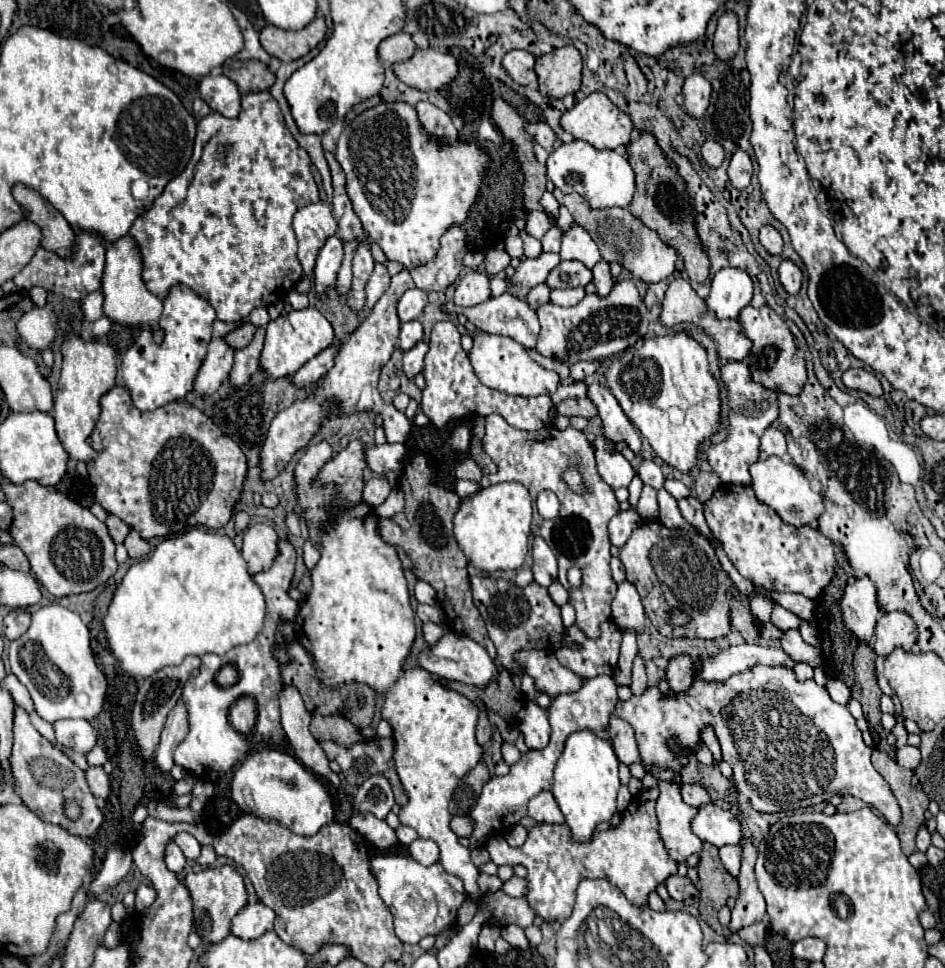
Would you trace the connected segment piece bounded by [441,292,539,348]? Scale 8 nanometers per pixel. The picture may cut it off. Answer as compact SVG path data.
M509 292L501 294L499 298L489 298L487 302L483 302L481 306L473 306L473 308L463 308L457 306L453 302L443 302L441 310L445 314L463 314L469 322L473 322L477 326L477 330L487 332L487 334L499 334L499 336L509 336L513 340L517 340L519 344L527 346L527 348L535 348L537 342L537 334L539 334L539 322L537 322L537 314L535 310L529 308L529 304L525 300L519 300L515 296L511 296Z

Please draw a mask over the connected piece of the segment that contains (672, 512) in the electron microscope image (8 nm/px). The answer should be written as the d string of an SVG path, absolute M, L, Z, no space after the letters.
M661 488L659 490L659 522L663 526L669 526L669 528L681 528L681 530L695 530L679 512L677 508L677 500L665 490Z

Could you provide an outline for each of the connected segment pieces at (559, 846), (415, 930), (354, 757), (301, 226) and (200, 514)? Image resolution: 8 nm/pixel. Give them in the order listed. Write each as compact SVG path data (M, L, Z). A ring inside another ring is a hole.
M657 787L651 788L651 790L641 790L639 794L633 796L633 800L629 802L629 806L625 808L625 812L621 814L621 824L615 826L615 828L599 828L593 836L593 840L589 844L575 844L571 838L569 838L569 828L565 824L561 826L551 826L551 824L537 824L535 828L529 830L529 836L525 840L523 846L519 848L511 848L507 844L507 840L503 836L493 836L489 842L487 842L487 852L491 856L491 860L501 866L501 864L523 864L529 872L529 878L527 878L527 902L529 902L529 908L541 916L543 920L547 922L565 922L565 918L569 918L571 910L573 910L573 902L575 902L575 892L577 892L577 886L581 880L585 878L605 878L609 882L613 882L613 886L617 886L625 898L641 908L647 904L647 898L649 894L659 886L663 884L669 876L673 876L677 872L677 864L669 858L661 838L659 838L659 832L657 832L657 816L656 816L656 802L659 794Z
M379 854L371 860L373 876L379 884L379 896L393 914L395 934L405 944L417 944L425 936L441 934L457 924L457 910L467 898L463 882L445 872L441 862L423 866L411 856Z
M391 738L359 742L351 748L343 748L335 742L321 742L321 744L327 758L341 766L341 774L347 784L361 786L365 778L373 774L385 774L385 778L389 778L389 784L393 786L395 802L399 806L407 804L407 792L403 790L399 776L393 770L393 740Z
M317 202L297 210L293 218L293 230L299 242L297 258L301 262L303 276L311 276L321 246L337 232L337 220L325 202Z
M115 386L101 398L101 416L89 442L101 452L97 460L87 464L95 502L141 532L143 540L181 534L189 530L189 522L191 528L205 526L219 530L229 522L247 476L247 460L241 448L229 436L221 434L201 410L191 404L171 402L153 412L141 412L133 406L129 390L123 386Z

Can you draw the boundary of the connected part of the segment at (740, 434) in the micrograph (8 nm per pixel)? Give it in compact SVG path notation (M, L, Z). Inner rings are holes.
M743 362L721 364L721 380L727 386L727 404L729 404L729 430L723 442L711 442L707 448L707 462L717 472L723 484L751 484L749 466L759 458L759 438L763 430L777 420L777 392L763 388L751 380L749 368Z

